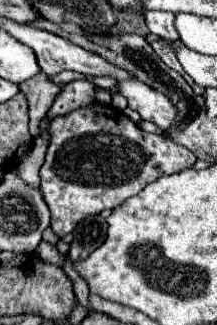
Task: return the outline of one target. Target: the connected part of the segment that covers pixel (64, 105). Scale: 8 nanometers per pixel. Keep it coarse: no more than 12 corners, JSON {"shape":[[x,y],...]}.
{"shape":[[84,79],[66,83],[46,113],[56,115],[94,103],[94,85]]}

